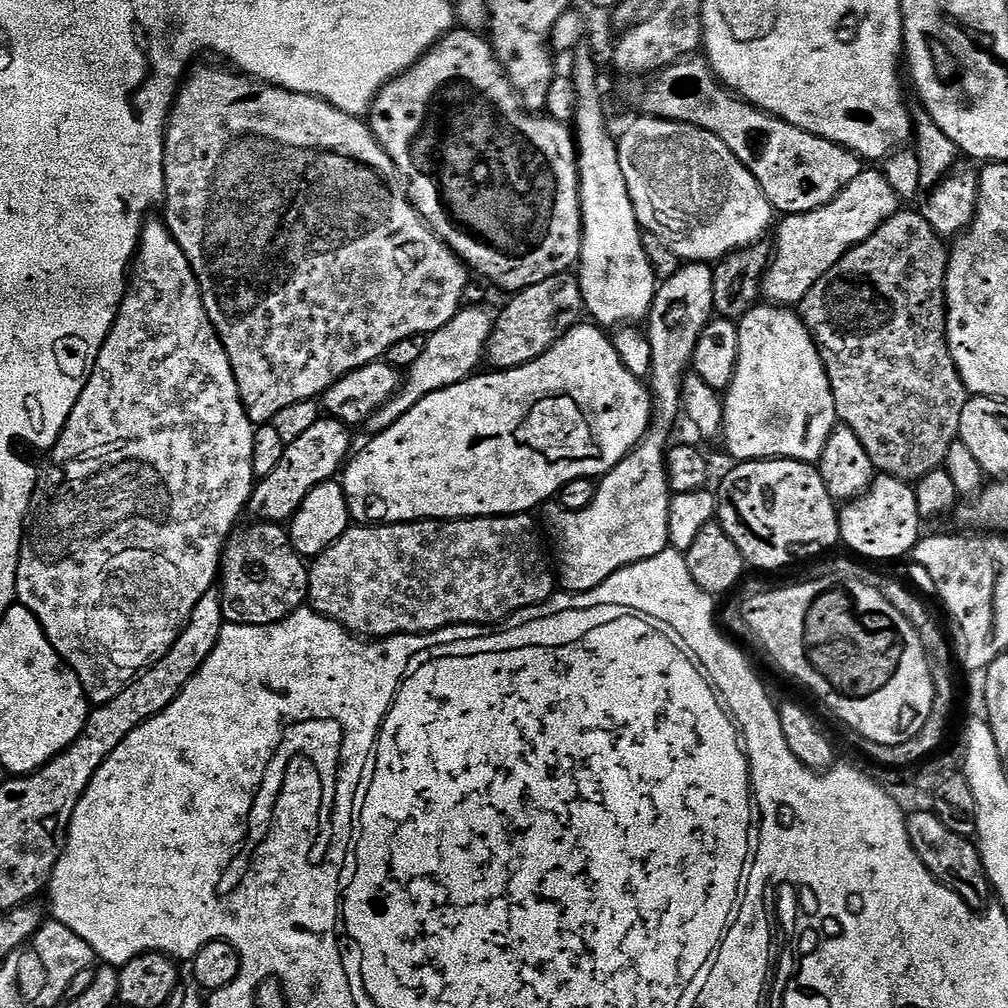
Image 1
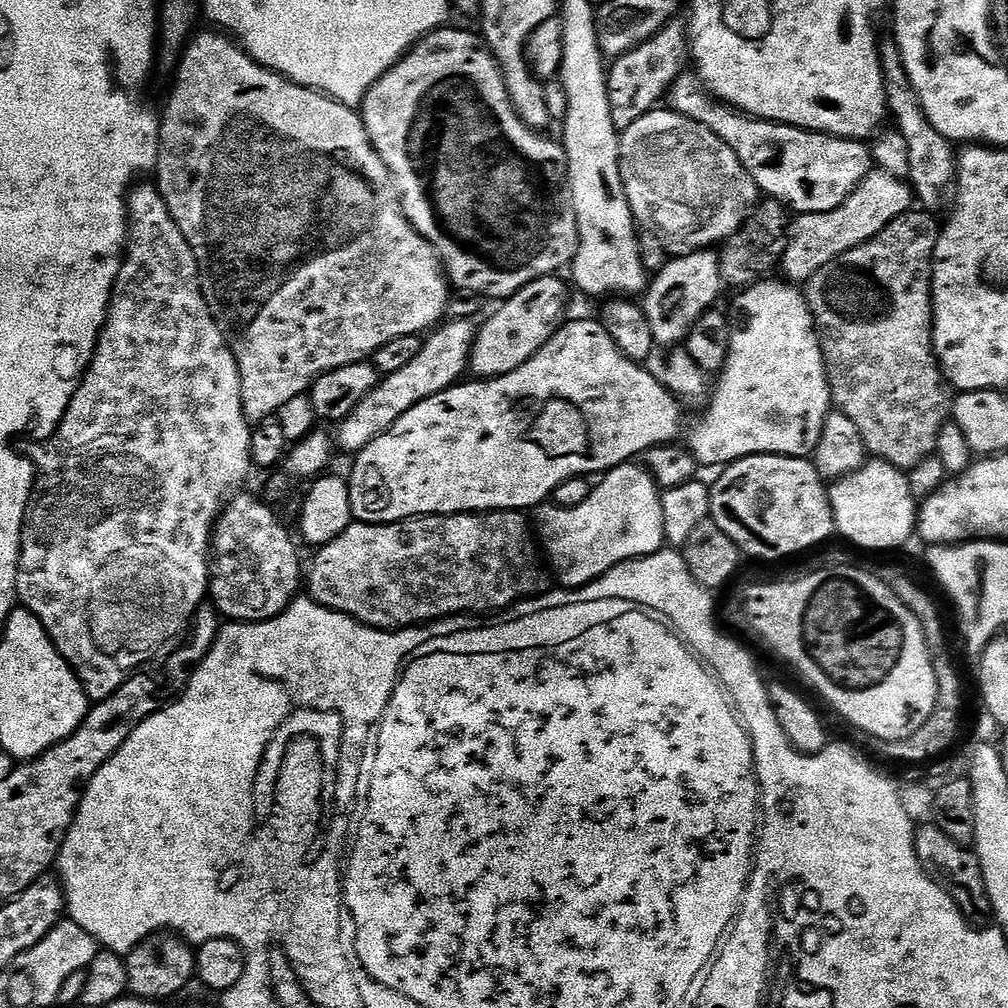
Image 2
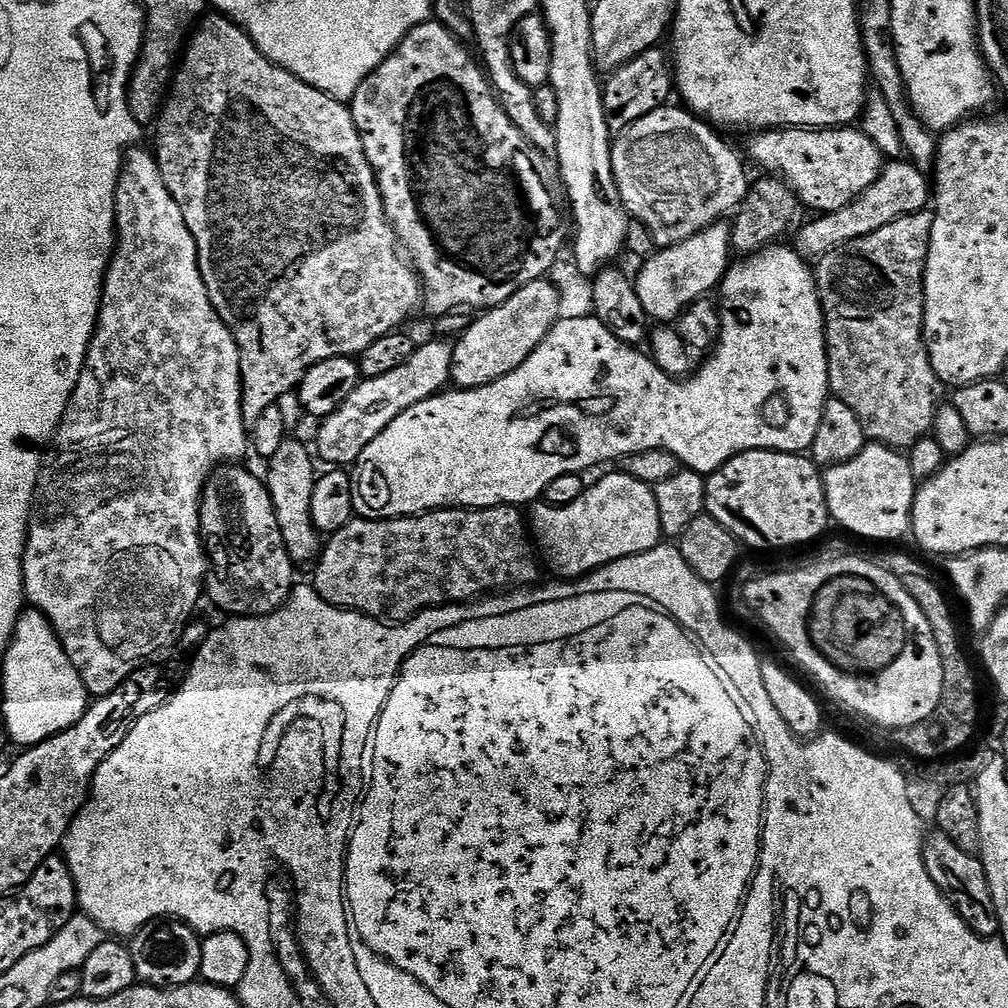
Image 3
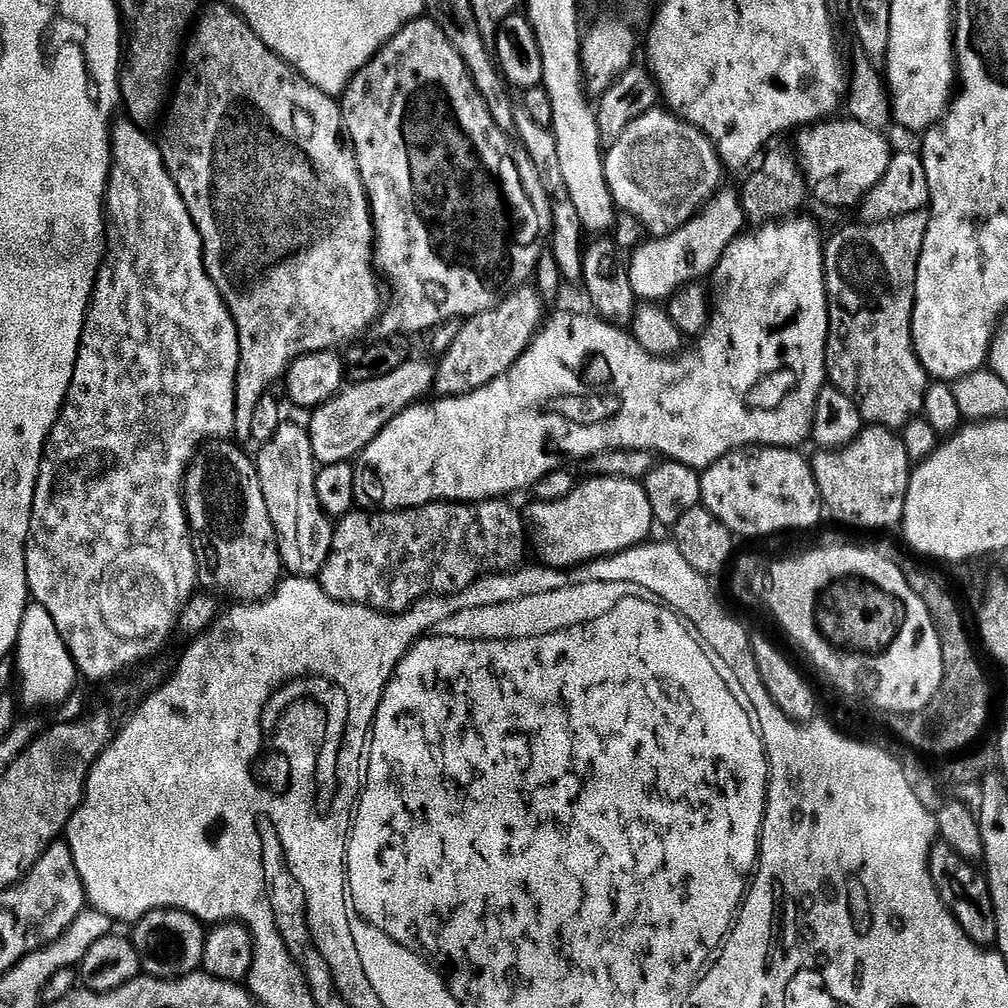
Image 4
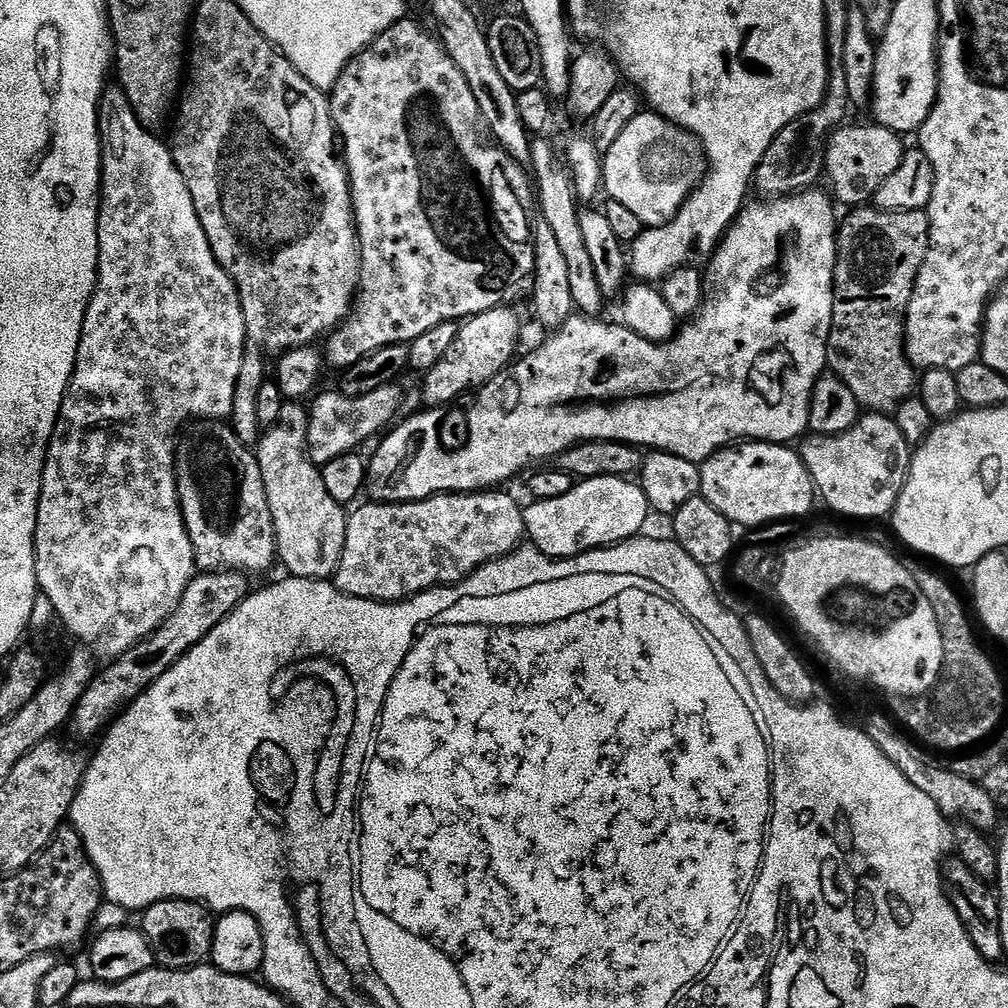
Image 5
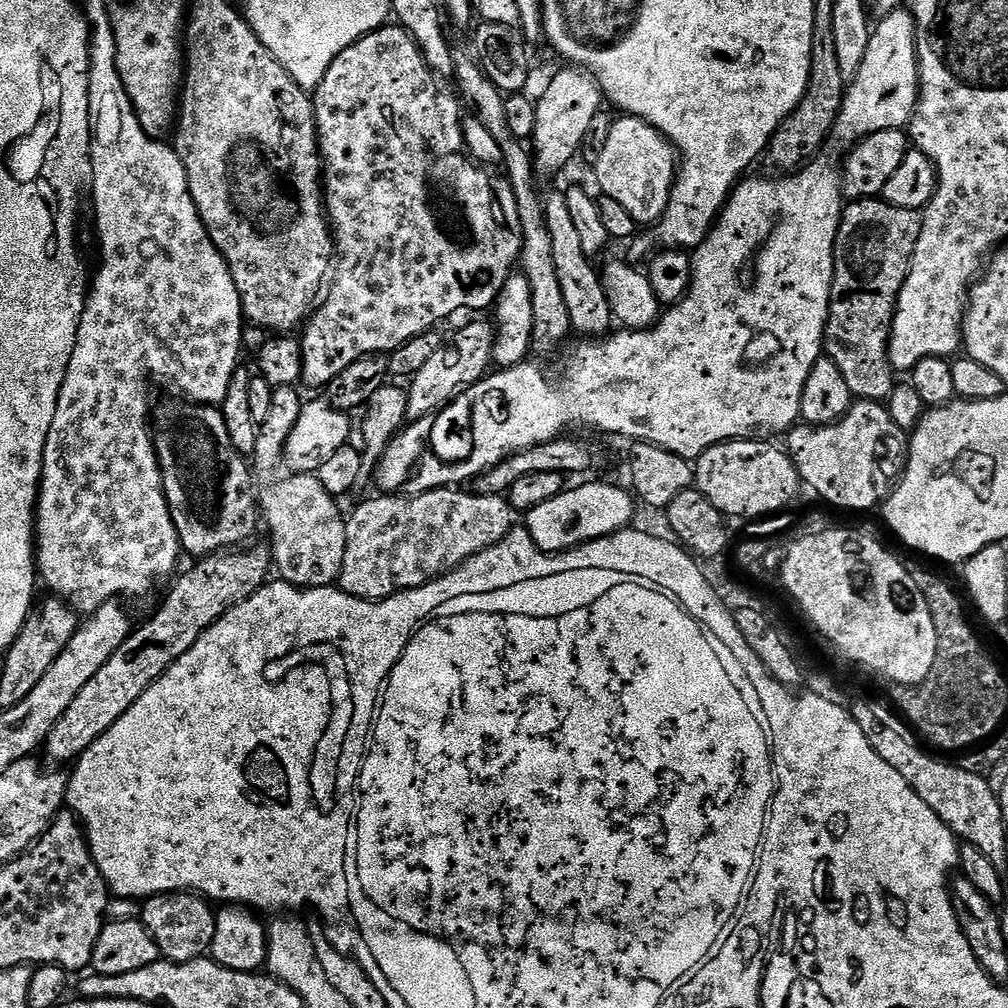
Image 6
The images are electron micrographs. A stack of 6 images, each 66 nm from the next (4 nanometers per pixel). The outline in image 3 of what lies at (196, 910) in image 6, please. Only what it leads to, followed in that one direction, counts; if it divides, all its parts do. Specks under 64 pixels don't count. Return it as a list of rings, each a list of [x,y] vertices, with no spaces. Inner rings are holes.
[[[153,920],[130,940],[137,981],[159,988],[173,988],[193,983],[200,975],[203,945],[201,933],[194,931],[183,920]]]

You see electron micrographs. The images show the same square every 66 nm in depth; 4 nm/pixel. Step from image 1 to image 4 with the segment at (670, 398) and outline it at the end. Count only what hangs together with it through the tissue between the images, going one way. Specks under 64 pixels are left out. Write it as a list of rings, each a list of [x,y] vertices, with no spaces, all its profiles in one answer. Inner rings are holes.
[[[717,191],[716,195],[693,216],[686,226],[674,230],[669,236],[645,239],[631,253],[632,261],[627,261],[630,286],[640,302],[667,302],[690,284],[711,277],[718,266],[722,254],[746,228],[746,217],[740,207],[740,193]],[[597,476],[577,483],[575,490],[558,502],[532,502],[528,512],[526,508],[526,535],[530,541],[531,551],[540,555],[539,563],[550,568],[567,570],[587,564],[589,560],[603,560],[605,556],[613,556],[634,548],[649,539],[654,529],[650,498],[646,498],[643,483],[635,480],[619,480]]]

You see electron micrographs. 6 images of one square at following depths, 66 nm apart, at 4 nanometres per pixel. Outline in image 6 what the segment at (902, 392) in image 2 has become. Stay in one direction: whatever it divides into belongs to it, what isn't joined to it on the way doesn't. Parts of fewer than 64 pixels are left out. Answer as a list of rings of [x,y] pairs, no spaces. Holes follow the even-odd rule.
[[[882,198],[853,200],[840,218],[824,352],[842,370],[842,378],[846,378],[846,386],[856,400],[887,401],[894,387],[888,339],[898,294],[906,282],[914,246],[918,246],[918,234],[922,234],[921,213],[887,204]]]

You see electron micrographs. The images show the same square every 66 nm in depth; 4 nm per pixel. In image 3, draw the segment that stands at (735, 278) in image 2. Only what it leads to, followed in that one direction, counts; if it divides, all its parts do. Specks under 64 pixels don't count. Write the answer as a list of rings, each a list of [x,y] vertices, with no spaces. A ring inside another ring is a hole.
[[[764,178],[751,185],[747,198],[735,213],[732,225],[732,246],[741,257],[753,256],[763,248],[771,248],[785,238],[799,233],[806,220],[804,203],[797,198],[796,193],[789,190],[787,184],[779,178]]]

